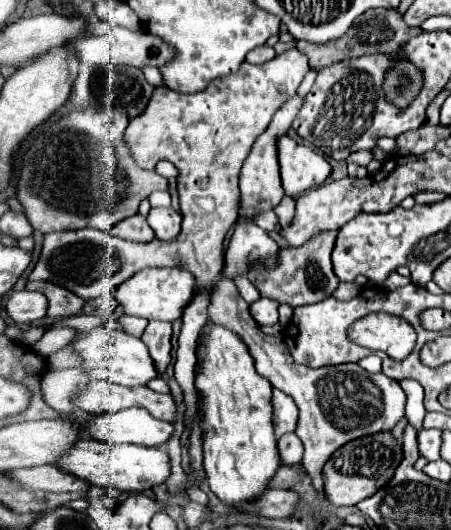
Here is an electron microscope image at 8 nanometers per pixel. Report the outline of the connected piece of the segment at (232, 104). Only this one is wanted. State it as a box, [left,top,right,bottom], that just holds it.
[29,47,405,489]

